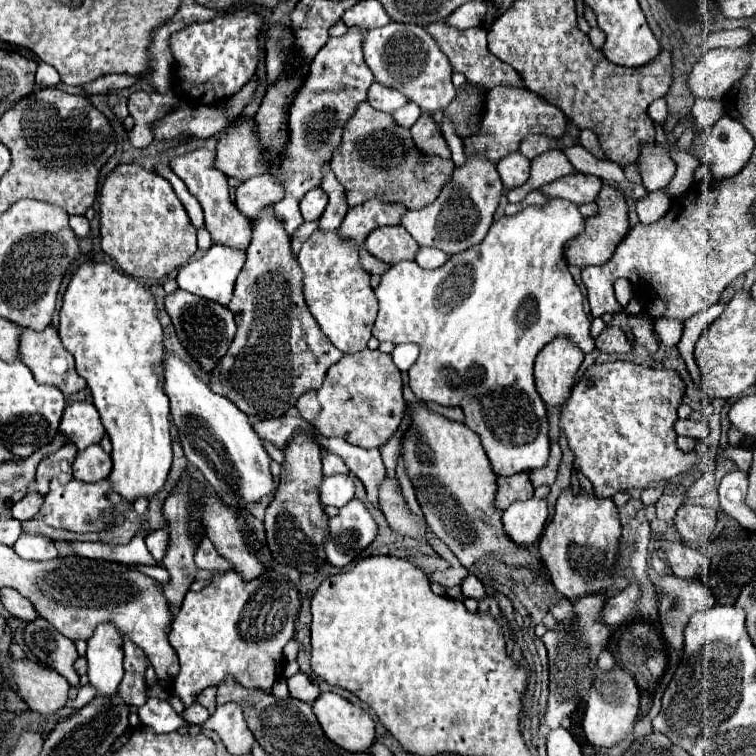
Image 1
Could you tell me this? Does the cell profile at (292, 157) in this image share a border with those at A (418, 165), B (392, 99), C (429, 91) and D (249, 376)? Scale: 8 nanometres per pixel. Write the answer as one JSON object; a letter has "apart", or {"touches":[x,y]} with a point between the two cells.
{"A":{"touches":[342,128]},"B":{"touches":[367,91]},"C":{"touches":[365,62]},"D":{"touches":[280,222]}}

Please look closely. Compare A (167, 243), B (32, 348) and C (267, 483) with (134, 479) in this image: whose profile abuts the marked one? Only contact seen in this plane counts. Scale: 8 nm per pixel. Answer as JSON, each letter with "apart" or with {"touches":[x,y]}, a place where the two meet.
{"A":{"touches":[126,273]},"B":{"touches":[73,358]},"C":{"touches":[163,390]}}

